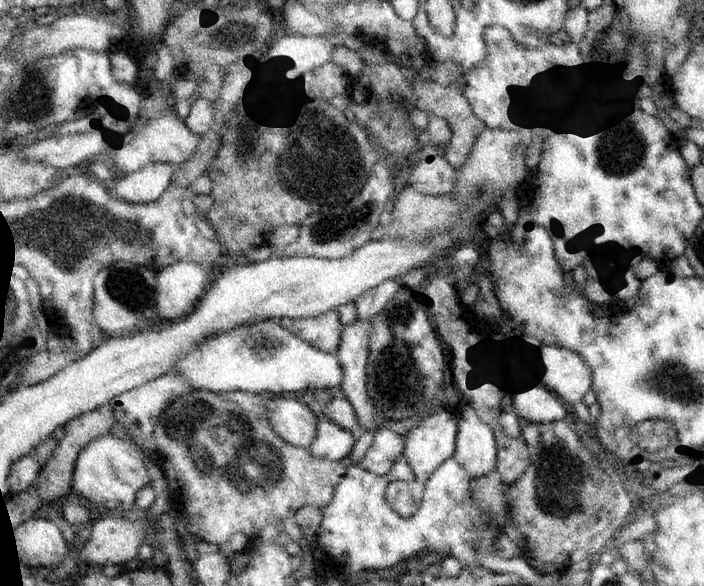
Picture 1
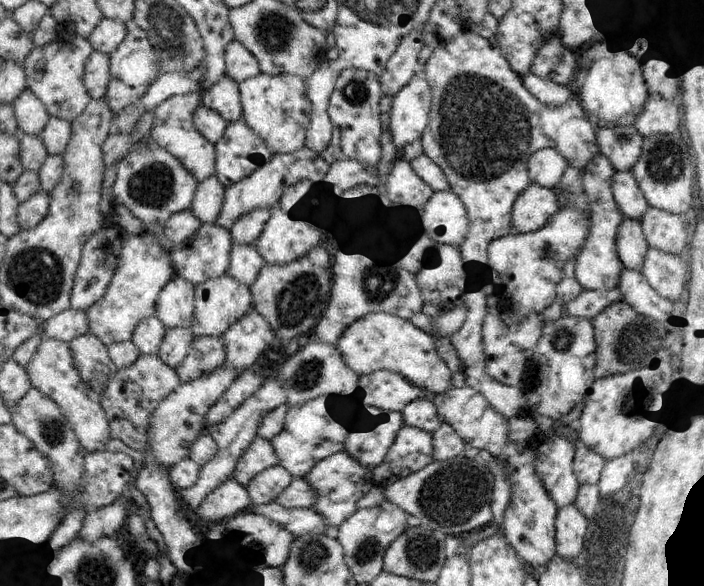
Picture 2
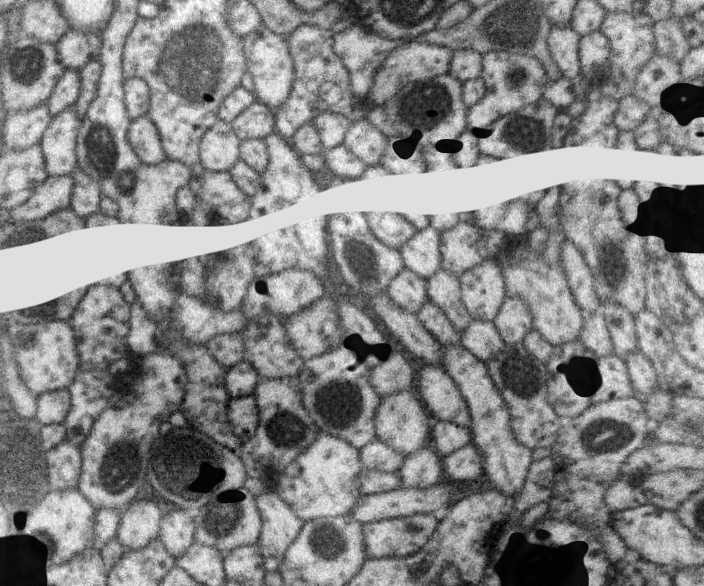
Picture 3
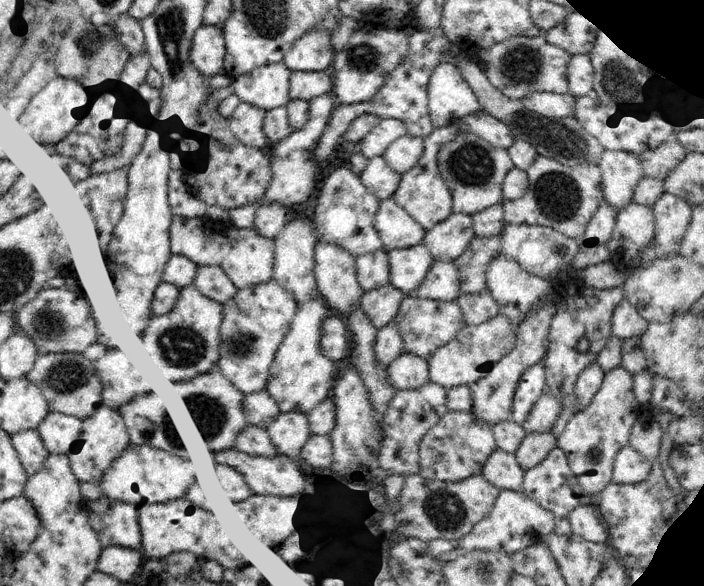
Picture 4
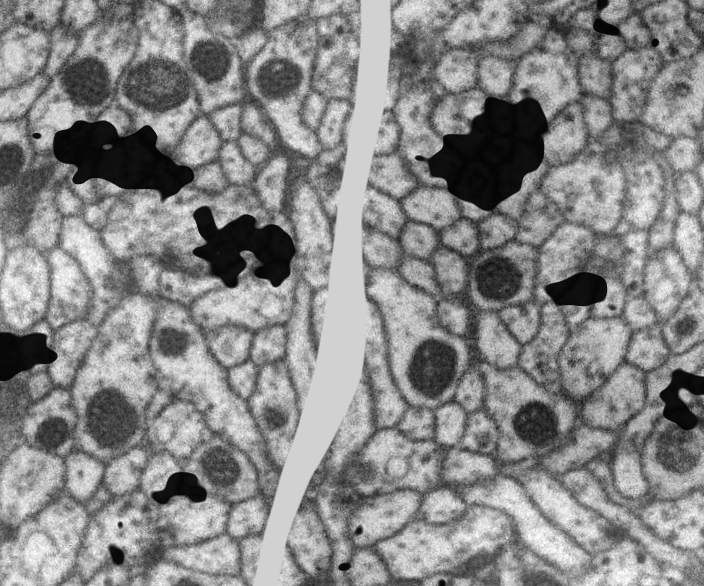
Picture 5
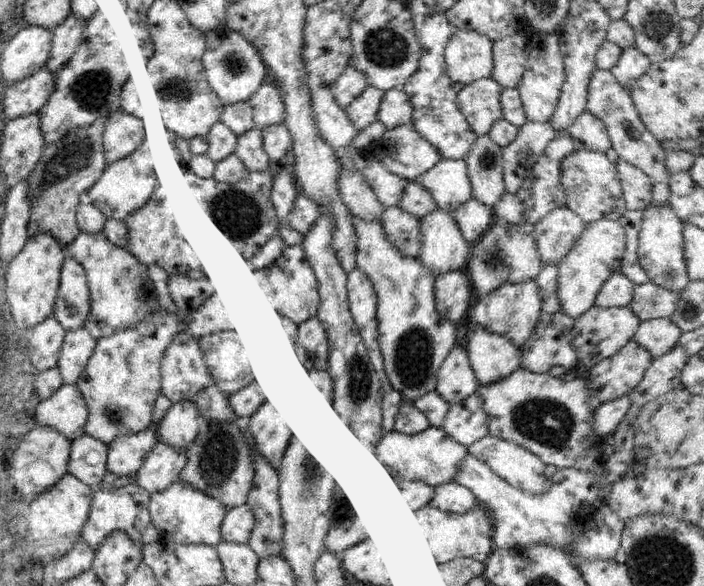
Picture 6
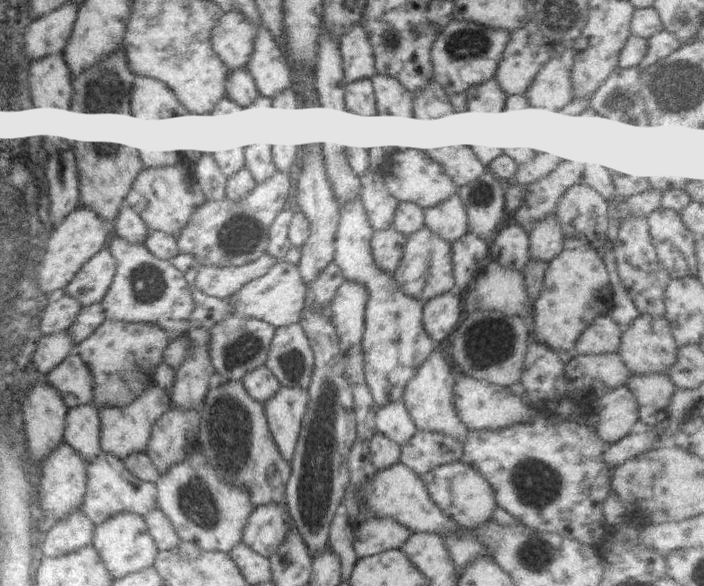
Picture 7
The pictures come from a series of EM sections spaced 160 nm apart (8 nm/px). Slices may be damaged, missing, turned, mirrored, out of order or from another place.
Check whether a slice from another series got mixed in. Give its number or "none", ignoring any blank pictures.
1

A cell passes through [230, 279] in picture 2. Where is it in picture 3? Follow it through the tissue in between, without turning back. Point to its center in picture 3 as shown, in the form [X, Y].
[442, 288]

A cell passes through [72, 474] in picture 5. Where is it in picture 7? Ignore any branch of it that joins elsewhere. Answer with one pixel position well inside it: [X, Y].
[82, 431]

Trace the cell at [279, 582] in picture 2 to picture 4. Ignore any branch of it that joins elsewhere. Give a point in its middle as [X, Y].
[260, 523]

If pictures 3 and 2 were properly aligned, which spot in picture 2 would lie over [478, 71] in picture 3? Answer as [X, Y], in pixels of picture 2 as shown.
[208, 104]

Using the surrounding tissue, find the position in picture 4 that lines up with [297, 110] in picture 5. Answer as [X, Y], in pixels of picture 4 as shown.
[370, 103]

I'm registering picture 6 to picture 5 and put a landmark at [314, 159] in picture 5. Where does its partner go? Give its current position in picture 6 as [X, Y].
[337, 150]

